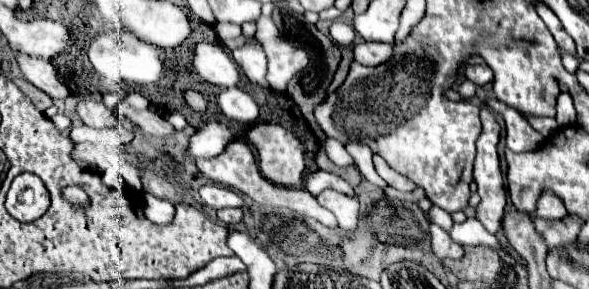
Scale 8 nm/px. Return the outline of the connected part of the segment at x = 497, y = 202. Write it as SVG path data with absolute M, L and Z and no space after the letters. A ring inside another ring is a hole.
M482 109L480 111L480 119L482 119L482 133L476 141L476 161L474 161L474 181L478 185L478 195L482 197L482 201L476 207L476 219L490 231L496 233L500 229L500 215L502 209L506 205L506 189L504 189L504 181L502 181L502 173L500 173L500 161L498 161L498 139L500 139L500 123L496 121L494 113L490 109Z

